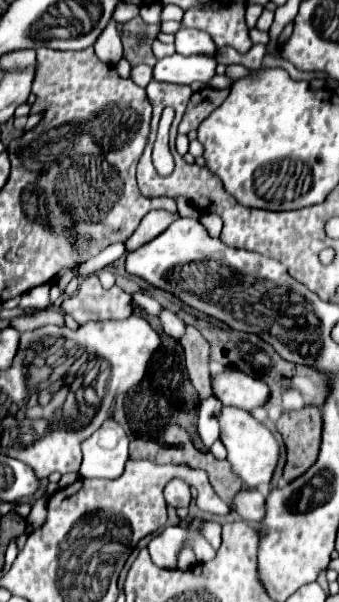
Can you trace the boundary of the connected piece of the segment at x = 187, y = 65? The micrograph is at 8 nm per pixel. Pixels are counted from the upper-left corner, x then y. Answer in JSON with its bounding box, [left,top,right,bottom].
[153,55,215,85]

